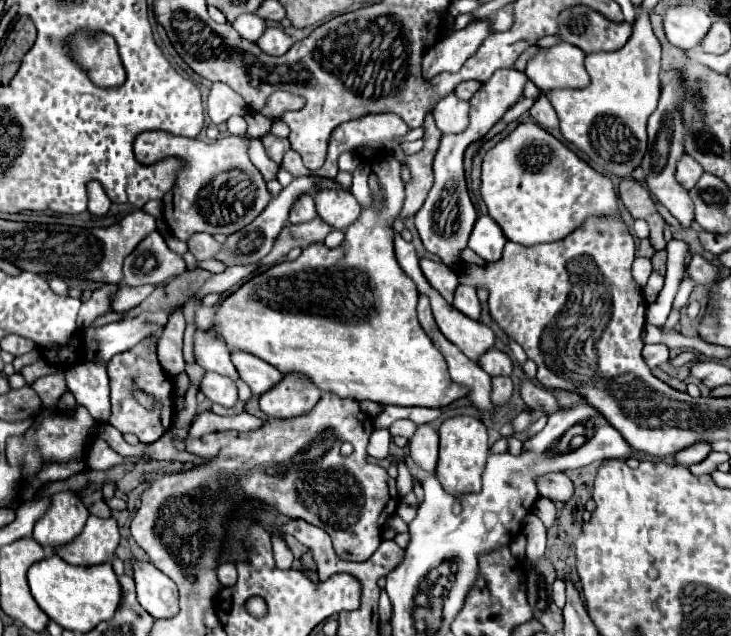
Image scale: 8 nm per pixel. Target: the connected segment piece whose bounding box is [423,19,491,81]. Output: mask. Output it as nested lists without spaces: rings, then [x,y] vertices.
[[[473,21],[465,29],[451,33],[449,37],[437,41],[423,55],[423,77],[425,81],[447,69],[461,69],[463,63],[479,49],[481,41],[489,35],[489,21]]]

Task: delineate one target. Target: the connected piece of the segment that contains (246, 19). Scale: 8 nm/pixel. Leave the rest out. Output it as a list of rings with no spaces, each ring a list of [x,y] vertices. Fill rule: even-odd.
[[[255,13],[241,15],[241,17],[237,17],[231,25],[235,27],[235,31],[237,31],[243,39],[247,39],[247,41],[251,41],[251,43],[255,43],[255,41],[263,35],[263,31],[265,31],[265,21],[263,21],[261,17],[257,17]]]

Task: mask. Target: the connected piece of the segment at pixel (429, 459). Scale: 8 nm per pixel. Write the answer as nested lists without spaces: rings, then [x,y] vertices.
[[[421,425],[409,439],[409,451],[413,461],[427,473],[435,473],[437,453],[439,453],[439,435],[431,425]]]

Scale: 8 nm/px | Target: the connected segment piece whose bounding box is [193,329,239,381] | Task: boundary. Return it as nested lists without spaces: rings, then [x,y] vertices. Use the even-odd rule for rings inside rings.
[[[197,329],[195,343],[193,343],[193,355],[195,355],[195,363],[201,365],[205,371],[227,375],[233,381],[239,379],[237,371],[233,369],[233,363],[229,361],[229,349],[221,335]]]

